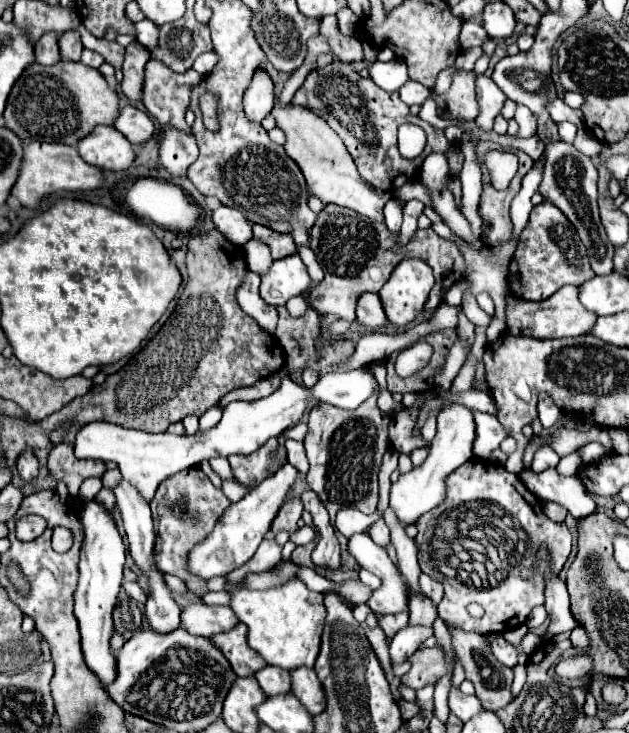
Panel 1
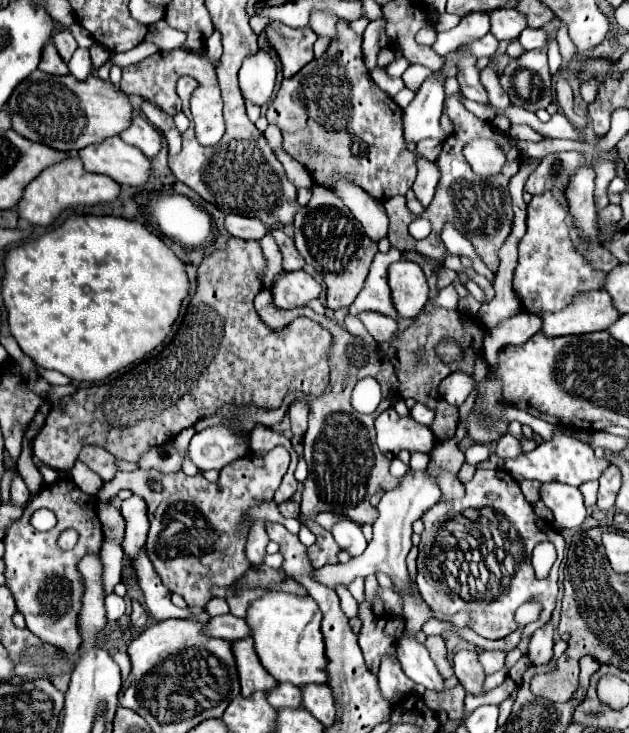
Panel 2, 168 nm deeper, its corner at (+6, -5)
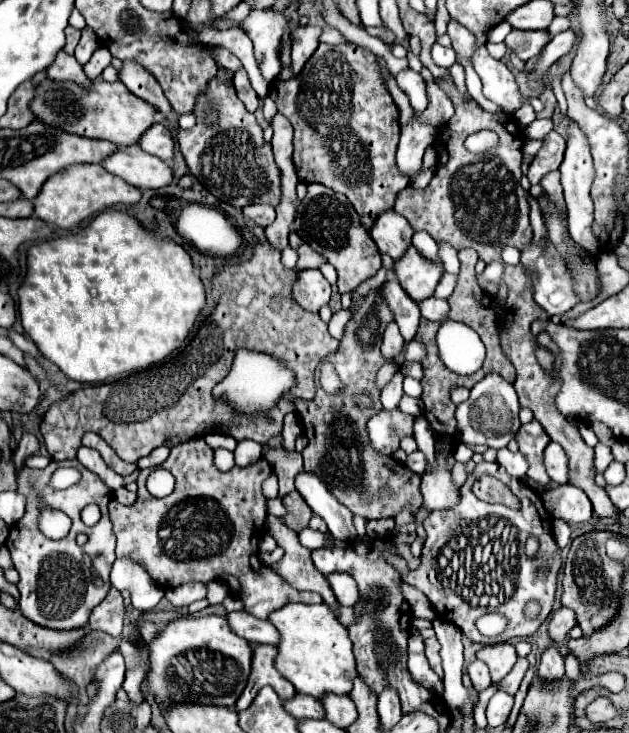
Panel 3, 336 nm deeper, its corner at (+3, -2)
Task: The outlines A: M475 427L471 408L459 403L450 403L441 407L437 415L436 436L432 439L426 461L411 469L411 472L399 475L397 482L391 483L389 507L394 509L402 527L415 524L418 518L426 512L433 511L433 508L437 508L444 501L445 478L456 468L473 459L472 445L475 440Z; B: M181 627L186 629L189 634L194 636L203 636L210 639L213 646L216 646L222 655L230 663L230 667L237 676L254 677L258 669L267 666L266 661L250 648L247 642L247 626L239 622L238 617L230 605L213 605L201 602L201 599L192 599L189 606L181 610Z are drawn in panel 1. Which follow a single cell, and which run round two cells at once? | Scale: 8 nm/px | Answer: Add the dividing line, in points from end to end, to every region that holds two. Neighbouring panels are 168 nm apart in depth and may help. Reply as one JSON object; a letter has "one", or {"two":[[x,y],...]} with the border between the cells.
{"A":"one","B":{"two":[[239,622],[226,631],[214,633],[208,638]]}}

